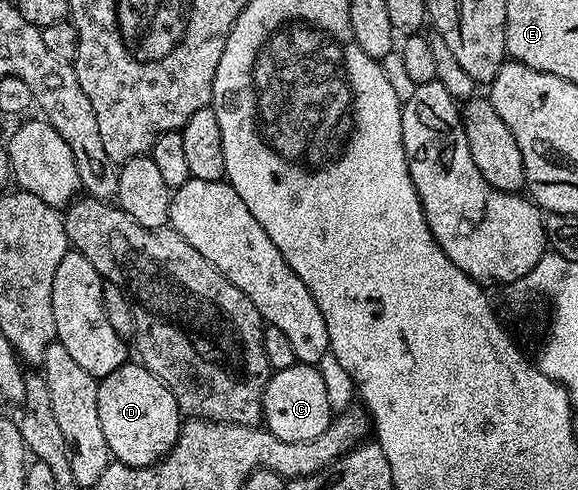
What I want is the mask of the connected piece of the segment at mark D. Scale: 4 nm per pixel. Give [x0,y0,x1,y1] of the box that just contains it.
[97,360,181,466]

